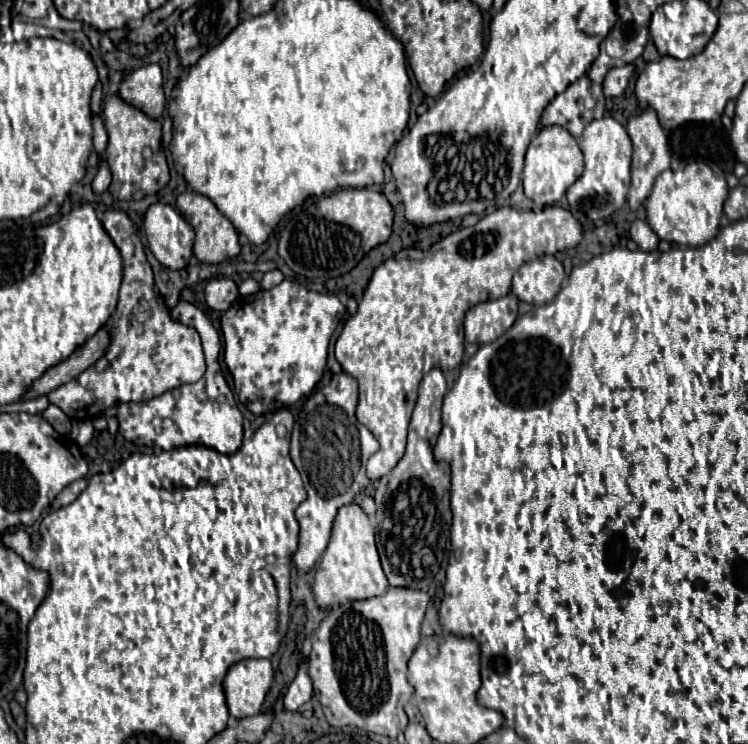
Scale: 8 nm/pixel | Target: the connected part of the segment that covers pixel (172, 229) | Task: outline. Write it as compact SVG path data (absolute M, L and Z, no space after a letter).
M155 202L143 218L147 246L171 270L181 270L193 256L193 230L169 204Z

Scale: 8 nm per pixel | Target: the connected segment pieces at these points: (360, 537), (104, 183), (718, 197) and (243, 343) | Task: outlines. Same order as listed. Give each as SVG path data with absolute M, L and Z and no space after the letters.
M357 504L343 506L335 518L329 546L317 564L315 582L313 582L313 594L317 606L325 610L355 600L375 598L385 594L387 588L389 582L379 562L379 554L375 548L375 530L369 522L369 516Z
M102 160L99 167L99 172L97 172L97 176L95 176L95 180L93 180L93 190L99 194L99 192L105 192L109 184L111 183L111 173L109 168L107 168L107 162Z
M695 161L685 168L669 168L657 176L653 192L645 202L647 222L661 240L689 248L703 246L713 240L719 230L727 194L729 186L725 182L725 176L721 168L712 162Z
M283 280L271 290L259 290L257 294L235 300L231 308L221 316L221 332L225 340L225 364L233 374L239 402L249 412L261 416L291 406L307 396L323 378L329 340L343 316L345 306L339 302L337 296L307 290L293 280Z

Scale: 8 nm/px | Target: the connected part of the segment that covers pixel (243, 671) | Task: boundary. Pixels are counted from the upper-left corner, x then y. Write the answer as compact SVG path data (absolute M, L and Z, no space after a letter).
M241 660L233 664L223 678L229 714L233 718L245 718L261 712L271 682L271 660Z

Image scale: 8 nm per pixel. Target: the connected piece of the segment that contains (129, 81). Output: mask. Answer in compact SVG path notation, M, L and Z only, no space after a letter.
M145 64L129 72L119 82L117 96L135 108L141 108L147 116L159 118L165 110L163 74L159 64Z

